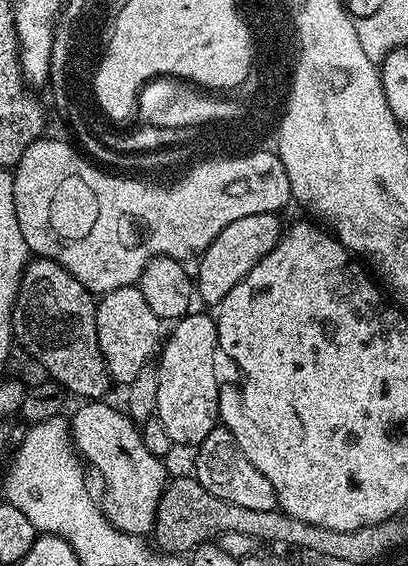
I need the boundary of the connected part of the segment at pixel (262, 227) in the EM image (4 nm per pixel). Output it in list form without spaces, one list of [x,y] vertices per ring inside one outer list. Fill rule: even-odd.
[[[274,212],[265,214],[249,214],[249,218],[237,218],[237,222],[229,222],[217,238],[198,257],[199,260],[199,280],[197,276],[197,296],[211,306],[217,306],[229,294],[229,290],[237,282],[277,246],[279,237],[282,236],[285,227],[284,221],[279,221],[280,217]]]

